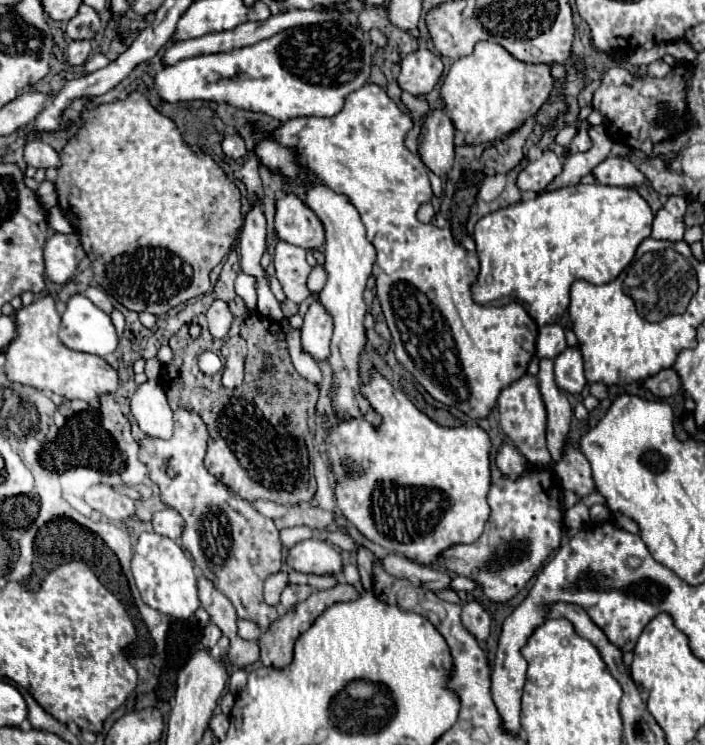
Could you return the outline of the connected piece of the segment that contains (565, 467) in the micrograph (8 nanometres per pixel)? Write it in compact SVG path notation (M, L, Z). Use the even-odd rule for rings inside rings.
M575 443L567 445L565 461L556 463L553 472L563 489L573 489L573 493L581 497L589 495L595 489L593 477L591 477L591 465Z

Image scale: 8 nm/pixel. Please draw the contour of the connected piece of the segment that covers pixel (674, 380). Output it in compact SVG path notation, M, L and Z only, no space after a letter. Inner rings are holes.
M675 369L659 371L657 375L653 375L645 381L645 387L657 397L671 397L671 395L681 391L681 383L679 383L679 377L677 377Z

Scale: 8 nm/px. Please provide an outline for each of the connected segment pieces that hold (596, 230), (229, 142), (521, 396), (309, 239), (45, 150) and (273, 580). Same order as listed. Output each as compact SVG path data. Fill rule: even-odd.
M571 185L555 191L547 191L533 199L519 201L485 215L475 225L475 245L481 261L479 281L473 285L473 299L479 305L505 307L507 303L519 303L535 319L539 327L555 323L569 305L569 287L573 281L609 283L613 281L633 259L643 239L651 235L653 211L647 201L631 187L609 185Z
M225 135L221 141L221 147L223 147L223 153L231 159L245 157L245 153L247 153L245 141L241 139L241 135Z
M525 375L519 381L515 381L513 385L505 387L499 395L499 423L503 433L507 433L515 447L527 457L527 461L535 467L551 467L551 455L545 447L545 427L547 427L547 413L545 413L545 405L539 393L539 385L537 385L537 377Z
M285 195L277 201L275 231L281 241L309 251L321 249L325 241L319 217L295 195Z
M29 131L25 135L25 161L31 167L59 167L59 155L53 147L49 147L45 141L41 141L41 137L35 131Z
M275 573L265 579L265 603L277 607L281 591L287 585L287 573Z

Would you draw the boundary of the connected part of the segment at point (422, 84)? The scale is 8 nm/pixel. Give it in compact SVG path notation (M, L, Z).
M421 47L401 61L401 73L397 77L397 83L403 91L415 97L423 97L435 89L441 75L443 75L441 57L429 51L427 47Z

